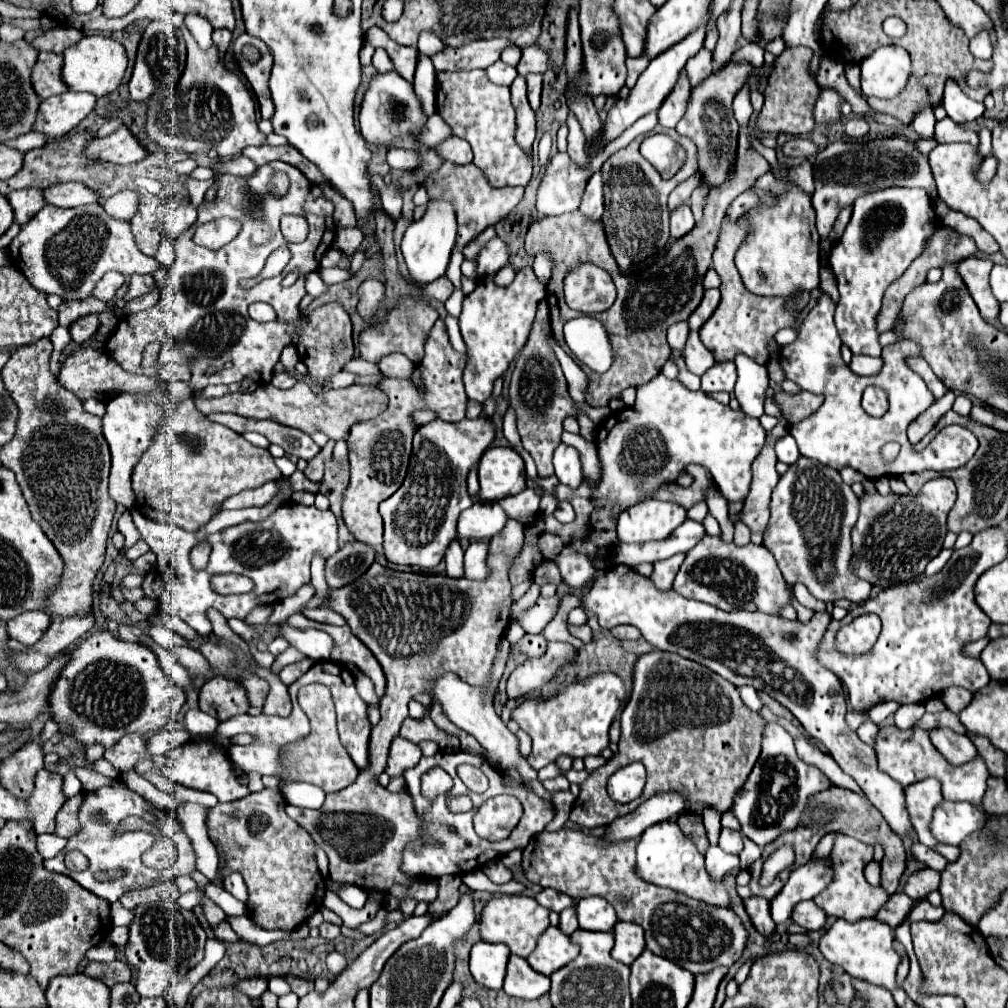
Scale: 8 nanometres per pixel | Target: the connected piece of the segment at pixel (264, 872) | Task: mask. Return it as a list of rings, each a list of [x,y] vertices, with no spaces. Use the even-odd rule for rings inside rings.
[[[262,789],[232,803],[218,803],[208,809],[208,837],[222,851],[224,861],[220,875],[240,873],[248,887],[248,913],[262,929],[296,929],[318,907],[326,893],[324,879],[314,859],[312,837],[292,821],[286,811],[286,801],[278,789]]]

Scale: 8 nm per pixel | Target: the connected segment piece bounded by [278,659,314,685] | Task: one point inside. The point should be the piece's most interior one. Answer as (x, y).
(290, 673)

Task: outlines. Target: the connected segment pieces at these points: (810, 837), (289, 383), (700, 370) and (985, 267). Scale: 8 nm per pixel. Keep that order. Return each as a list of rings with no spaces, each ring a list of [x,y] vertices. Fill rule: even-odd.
[[[832,787],[832,789],[828,789],[828,791],[816,793],[816,795],[810,799],[810,805],[808,805],[806,813],[802,815],[800,825],[798,825],[794,831],[788,831],[788,833],[780,835],[772,845],[766,845],[766,847],[764,847],[762,859],[750,867],[750,875],[752,875],[750,889],[752,889],[752,893],[758,895],[758,897],[764,897],[764,899],[768,899],[768,901],[770,901],[772,897],[776,897],[776,893],[780,893],[780,889],[782,889],[784,883],[788,881],[790,871],[794,871],[796,867],[804,865],[804,863],[812,857],[812,853],[814,853],[818,841],[822,839],[822,835],[832,833],[832,831],[834,831],[834,833],[844,833],[844,835],[856,833],[856,839],[860,839],[861,842],[867,845],[882,845],[882,847],[884,847],[882,887],[884,887],[890,895],[896,893],[898,883],[900,883],[900,877],[902,877],[902,873],[904,873],[904,869],[906,869],[906,849],[904,849],[904,845],[902,845],[902,839],[900,839],[896,833],[892,833],[892,829],[888,829],[884,817],[880,817],[880,811],[876,811],[876,807],[872,807],[872,805],[868,803],[868,799],[864,799],[864,797],[856,795],[856,793],[852,793],[850,789],[842,789],[842,787]],[[782,845],[790,845],[790,847],[794,849],[794,853],[796,853],[794,865],[788,867],[788,869],[784,869],[782,873],[778,873],[778,877],[776,877],[776,881],[774,881],[772,885],[762,887],[760,881],[758,881],[758,879],[760,879],[762,861],[764,861],[766,857],[770,857],[770,855],[772,855],[778,847],[782,847]]]
[[[276,373],[272,377],[272,385],[278,387],[278,389],[292,389],[296,385],[296,379],[290,377],[288,373]]]
[[[696,331],[690,333],[688,341],[686,341],[686,349],[684,349],[684,361],[686,361],[686,367],[690,373],[702,377],[708,367],[712,367],[716,361],[712,357],[712,353],[702,345],[700,337]]]
[[[968,257],[968,259],[960,261],[960,265],[958,265],[958,271],[960,271],[966,287],[986,321],[996,319],[1000,313],[998,311],[1000,303],[996,301],[996,297],[992,295],[990,285],[988,285],[988,275],[990,275],[992,265],[994,263],[990,259],[982,259],[982,257]]]

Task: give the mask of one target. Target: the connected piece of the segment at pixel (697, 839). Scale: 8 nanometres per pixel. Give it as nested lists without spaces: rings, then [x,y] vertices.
[[[688,811],[688,813],[682,813],[678,817],[678,823],[680,823],[682,831],[688,837],[692,837],[692,841],[698,847],[698,851],[704,853],[706,847],[708,847],[708,837],[706,837],[706,829],[704,829],[704,823],[702,823],[702,815],[694,813],[694,811]]]

